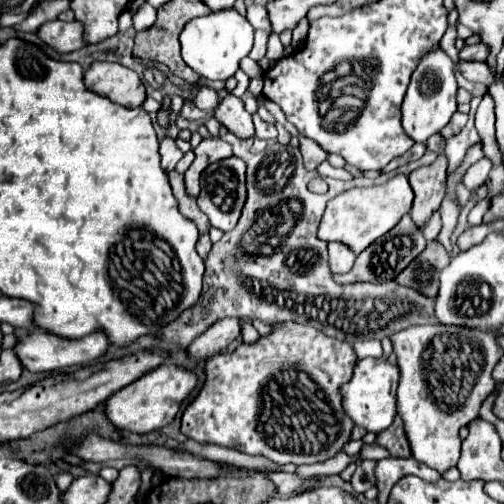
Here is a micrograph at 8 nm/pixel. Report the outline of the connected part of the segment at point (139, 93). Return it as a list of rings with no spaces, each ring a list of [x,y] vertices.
[[[94,62],[84,72],[84,84],[94,94],[124,108],[138,108],[146,98],[146,88],[138,74],[114,62]]]

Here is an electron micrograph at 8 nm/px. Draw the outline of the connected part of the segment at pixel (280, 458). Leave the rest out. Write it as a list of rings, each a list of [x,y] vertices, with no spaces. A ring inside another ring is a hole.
[[[284,322],[284,324],[278,324],[276,330],[266,336],[266,338],[260,338],[256,344],[252,346],[246,346],[246,344],[240,344],[238,350],[234,352],[226,352],[226,354],[216,354],[214,358],[208,360],[206,364],[206,382],[202,386],[202,390],[198,392],[198,396],[194,398],[194,402],[186,408],[184,416],[182,416],[182,434],[194,442],[200,442],[200,444],[218,444],[218,446],[224,446],[224,448],[234,448],[238,452],[244,452],[244,454],[252,454],[252,456],[264,456],[276,464],[314,464],[314,462],[324,462],[332,456],[336,456],[342,446],[350,440],[350,434],[352,434],[352,428],[354,428],[354,422],[346,416],[344,408],[342,408],[342,394],[340,394],[340,386],[346,384],[354,372],[354,364],[358,362],[358,356],[354,352],[354,348],[342,340],[334,340],[330,336],[326,336],[324,332],[318,332],[316,328],[310,328],[310,326],[302,326],[302,324],[290,324],[290,322]]]

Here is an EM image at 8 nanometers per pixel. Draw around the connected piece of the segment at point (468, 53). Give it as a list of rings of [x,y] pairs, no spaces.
[[[474,44],[474,46],[464,46],[460,50],[460,60],[476,60],[476,62],[484,62],[488,56],[488,46],[486,44]]]

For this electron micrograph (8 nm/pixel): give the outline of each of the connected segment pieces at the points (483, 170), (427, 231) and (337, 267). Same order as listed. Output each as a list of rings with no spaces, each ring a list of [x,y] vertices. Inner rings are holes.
[[[482,158],[482,160],[478,160],[476,164],[472,164],[470,170],[464,174],[464,184],[466,184],[466,188],[468,188],[468,190],[474,190],[476,186],[484,184],[486,178],[488,178],[490,168],[492,168],[492,162],[490,162],[488,158]]]
[[[439,211],[435,212],[428,224],[423,229],[423,234],[428,241],[436,240],[442,229],[442,221]]]
[[[340,242],[328,244],[328,264],[330,264],[332,274],[348,272],[352,268],[354,260],[356,260],[356,254],[350,248],[346,248],[344,244],[340,244]]]

